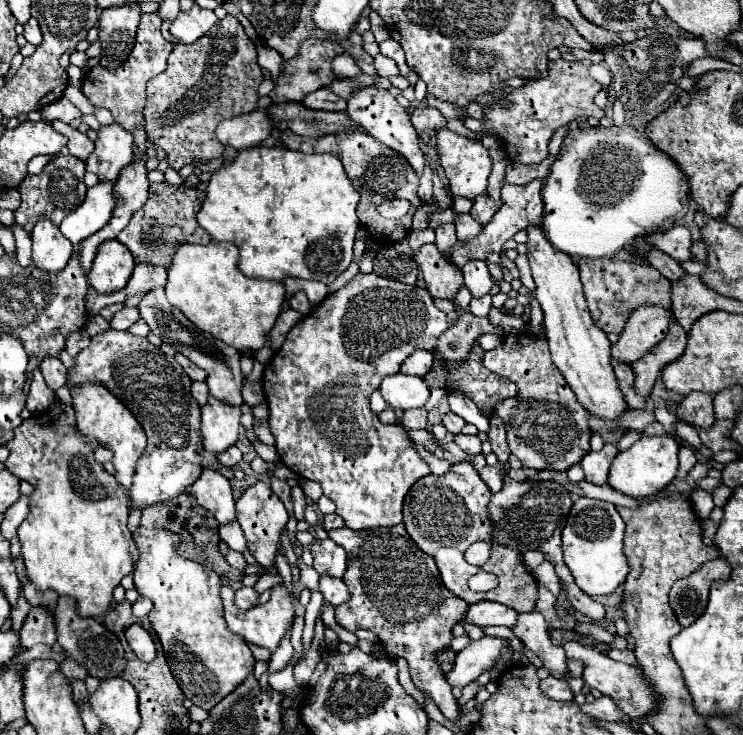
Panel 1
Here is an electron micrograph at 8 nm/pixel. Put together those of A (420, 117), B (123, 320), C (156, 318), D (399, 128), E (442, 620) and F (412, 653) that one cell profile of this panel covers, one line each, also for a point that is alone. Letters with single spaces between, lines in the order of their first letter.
A
B
C
D
E F

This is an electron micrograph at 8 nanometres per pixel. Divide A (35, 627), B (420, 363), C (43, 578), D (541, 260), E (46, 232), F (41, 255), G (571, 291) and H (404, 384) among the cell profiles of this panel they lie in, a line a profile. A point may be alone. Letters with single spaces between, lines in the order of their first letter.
A
B
C
D G
E F
H

